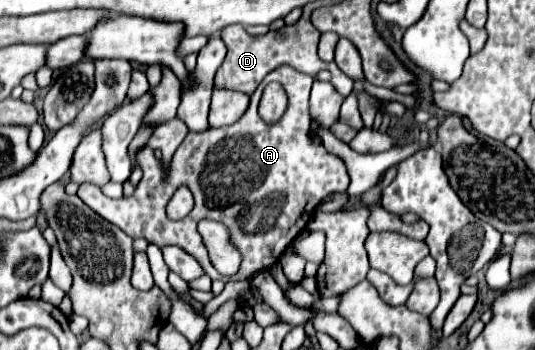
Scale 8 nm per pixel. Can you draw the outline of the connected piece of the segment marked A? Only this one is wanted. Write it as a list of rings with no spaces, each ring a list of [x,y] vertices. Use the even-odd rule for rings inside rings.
[[[287,65],[271,71],[265,81],[251,95],[251,105],[245,115],[227,127],[205,129],[201,133],[187,133],[173,159],[163,165],[155,157],[151,147],[143,147],[137,153],[137,163],[143,167],[143,179],[139,181],[133,197],[109,199],[93,183],[83,183],[77,191],[81,201],[89,205],[97,215],[123,229],[131,239],[147,239],[157,247],[177,245],[193,255],[211,279],[251,279],[255,273],[269,269],[279,261],[285,247],[305,229],[307,221],[319,207],[319,203],[331,193],[345,193],[349,187],[349,175],[345,161],[325,151],[323,145],[315,145],[309,135],[309,91],[313,77],[297,73]],[[279,81],[289,85],[289,109],[275,125],[265,125],[257,113],[261,93],[267,83]],[[187,185],[195,195],[193,211],[181,219],[171,221],[165,215],[165,205],[173,191]],[[199,219],[217,219],[231,231],[239,249],[245,249],[245,263],[233,277],[225,277],[215,271],[207,257],[207,249],[197,233]]]

